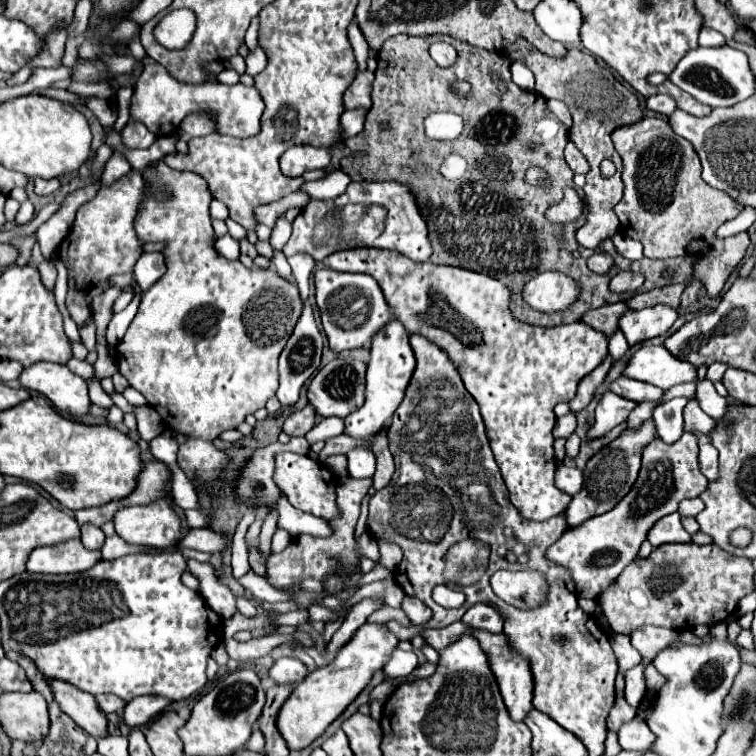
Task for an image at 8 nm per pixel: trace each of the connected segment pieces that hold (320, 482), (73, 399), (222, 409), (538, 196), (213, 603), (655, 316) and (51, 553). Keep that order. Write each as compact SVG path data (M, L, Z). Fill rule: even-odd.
M279 453L275 457L275 483L283 487L289 503L305 513L329 519L329 515L337 515L335 507L335 479L321 463L311 461L307 455L297 453ZM317 489L317 491L315 491Z
M33 363L21 377L21 385L45 395L51 405L65 417L79 419L91 411L87 383L69 371L67 365L57 363Z
M155 161L147 169L147 179L173 193L173 199L167 203L143 201L139 219L135 221L137 235L143 243L167 243L163 251L167 255L167 273L143 293L139 311L117 345L117 365L129 385L145 395L149 405L159 413L165 427L187 437L177 451L177 465L195 487L209 487L221 479L229 463L229 455L217 449L213 441L223 431L237 429L247 415L265 407L267 399L279 389L277 359L301 315L301 299L297 287L281 279L277 271L247 269L241 261L229 261L215 251L211 243L215 233L209 217L211 193L199 175L175 171L163 161Z
M395 35L383 43L377 55L381 57L377 61L375 83L371 91L373 105L367 113L363 131L355 137L345 139L345 145L347 149L351 149L351 155L341 159L341 171L347 173L353 181L397 181L407 185L415 199L421 203L421 215L427 223L429 241L433 245L431 261L435 265L463 267L499 279L511 289L511 315L517 321L529 325L559 325L559 319L565 323L575 323L589 309L625 301L623 293L611 293L607 287L613 275L617 275L619 271L641 273L645 277L641 291L689 279L689 259L641 259L633 263L615 253L611 241L603 243L603 251L609 253L615 263L605 275L593 273L585 265L585 257L561 257L563 251L573 253L575 249L579 249L575 231L583 225L583 219L577 219L573 221L573 225L563 227L549 223L551 231L547 231L547 219L543 215L551 205L557 205L563 199L565 185L575 189L573 173L563 159L569 131L567 127L559 125L559 133L551 141L543 143L541 139L537 139L535 121L547 115L545 99L537 93L519 89L509 79L509 61L501 53L491 53L487 49L447 35ZM433 41L447 41L457 49L459 57L455 65L443 69L435 61L431 61L429 45ZM493 75L501 77L507 83L505 93L499 93L497 85L493 83ZM455 81L469 81L471 93L465 97L453 93L451 85ZM519 109L523 109L521 121ZM431 111L451 111L463 115L465 131L455 141L429 139L423 131L423 119ZM523 135L531 135L529 139L535 139L539 143L539 151L525 151L519 143ZM453 151L459 151L467 161L467 173L457 181L445 179L439 171L441 161ZM485 161L489 161L489 165L485 165ZM531 165L537 165L551 175L553 185L549 189L529 187L523 181L525 169ZM559 231L563 231L565 235L563 249L557 243ZM667 269L673 271L671 277L663 275ZM531 271L561 271L569 275L581 285L581 297L569 309L557 313L543 313L531 309L521 299L521 287L531 279Z
M195 559L187 561L187 569L199 579L201 583L201 595L207 601L207 605L223 619L231 619L237 613L237 603L227 585L223 585L215 573L215 567L209 563L199 563Z
M663 303L641 311L629 309L619 317L619 329L627 337L629 345L635 345L645 339L663 335L675 323L677 317L677 309Z
M67 539L65 543L37 547L27 561L27 571L31 573L51 573L51 575L67 575L81 573L91 569L101 559L101 551L91 551L83 545L83 541Z

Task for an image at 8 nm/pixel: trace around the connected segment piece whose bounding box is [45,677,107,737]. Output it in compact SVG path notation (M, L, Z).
M45 677L45 679L51 687L53 699L77 725L85 727L85 731L91 733L93 737L107 735L107 721L101 715L95 697L91 693L81 691L63 679L53 679L53 677Z

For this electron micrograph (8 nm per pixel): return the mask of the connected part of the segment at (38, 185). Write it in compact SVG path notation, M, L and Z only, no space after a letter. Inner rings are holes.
M37 177L35 179L35 193L37 195L49 195L49 193L53 193L55 189L59 189L59 185L61 185L61 181L59 179L41 179L41 177Z

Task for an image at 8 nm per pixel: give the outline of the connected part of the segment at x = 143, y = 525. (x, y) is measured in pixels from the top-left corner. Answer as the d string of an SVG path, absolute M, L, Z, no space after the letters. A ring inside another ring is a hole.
M167 499L147 507L123 507L113 521L117 535L127 543L165 549L179 541L179 517Z

